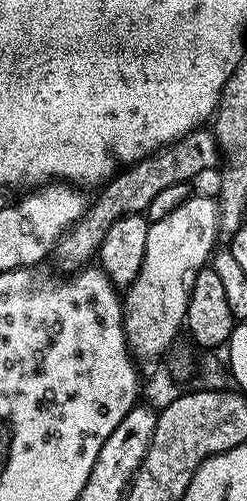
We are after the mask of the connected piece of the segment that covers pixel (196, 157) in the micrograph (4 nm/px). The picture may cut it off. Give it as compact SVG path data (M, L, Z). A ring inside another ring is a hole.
M200 128L181 136L169 146L161 147L156 154L150 154L148 158L120 170L102 187L103 192L99 199L96 202L94 199L81 220L61 235L59 243L55 245L53 258L63 266L71 266L67 268L82 268L88 265L98 255L101 240L105 240L105 232L109 232L111 225L121 220L121 216L143 214L149 204L153 204L153 199L160 192L165 192L165 188L173 184L190 183L190 178L195 178L216 165L215 170L220 162L221 155L215 136L210 129Z

